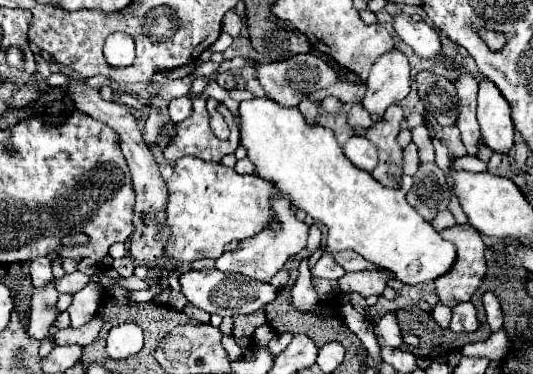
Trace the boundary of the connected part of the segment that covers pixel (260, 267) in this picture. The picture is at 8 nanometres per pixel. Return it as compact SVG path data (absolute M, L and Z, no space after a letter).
M278 192L278 196L274 198L272 204L274 204L274 212L278 216L278 222L282 222L282 226L280 228L274 226L274 230L268 228L268 230L260 232L260 236L240 242L240 246L236 250L224 252L216 260L216 268L218 270L222 270L222 272L240 272L240 274L244 274L248 278L258 278L262 282L270 282L270 278L284 266L284 262L290 256L294 256L294 254L304 250L306 238L308 238L308 224L300 222L294 216L294 212L290 208L290 202L288 202L288 198L284 198L284 194Z

